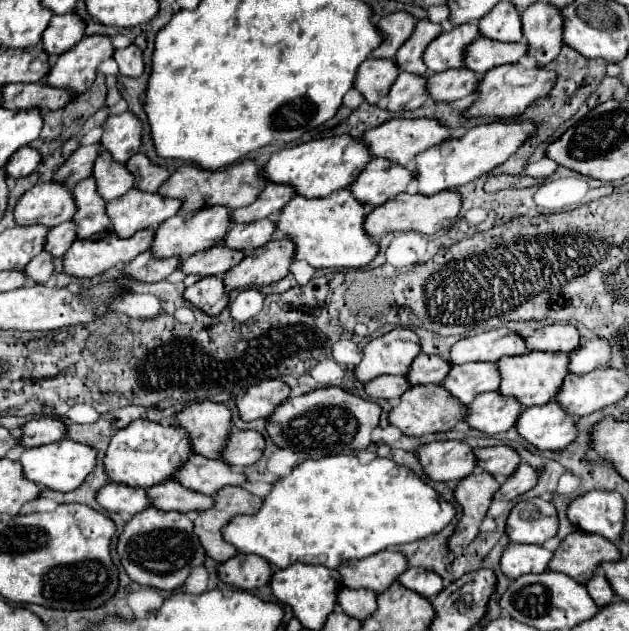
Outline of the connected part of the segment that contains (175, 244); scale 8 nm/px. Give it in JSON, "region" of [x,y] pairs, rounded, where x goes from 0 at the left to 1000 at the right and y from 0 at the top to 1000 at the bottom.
{"region":[[[328,328],[312,334],[308,341],[277,341],[273,347],[264,347],[251,357],[245,366],[245,379],[238,388],[238,401],[248,410],[267,410],[267,407],[299,407],[305,401],[334,395],[353,382],[353,376],[362,366],[362,331],[359,328]]]}

